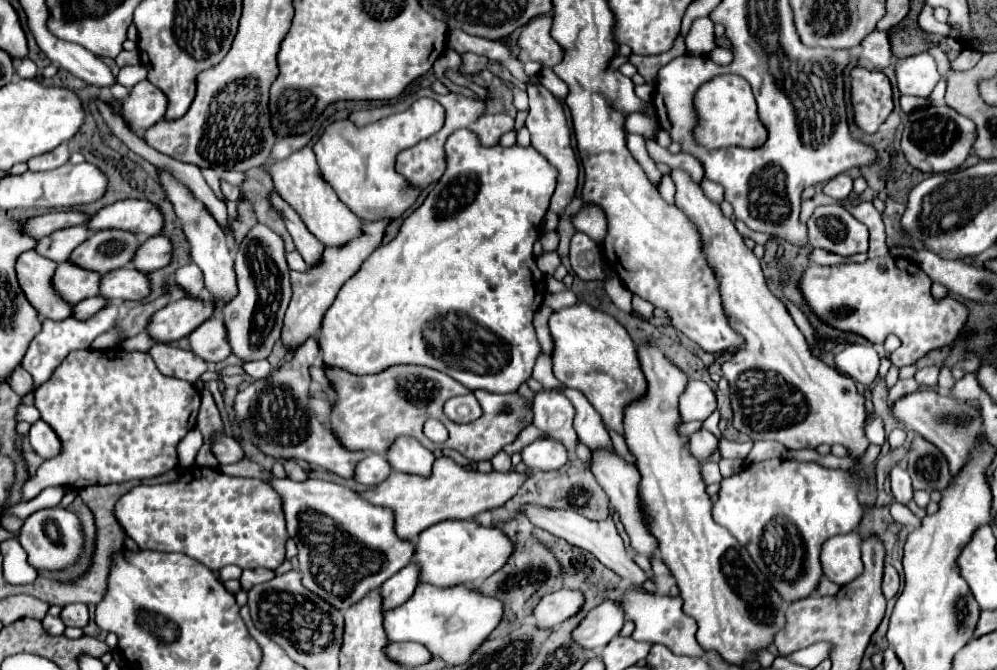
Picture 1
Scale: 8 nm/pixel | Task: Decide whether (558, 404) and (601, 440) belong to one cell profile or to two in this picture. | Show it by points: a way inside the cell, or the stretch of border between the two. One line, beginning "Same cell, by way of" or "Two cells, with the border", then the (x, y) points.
Two cells, with the border (562, 391), (568, 398), (568, 401), (574, 406), (575, 419), (573, 420), (573, 426), (579, 440)

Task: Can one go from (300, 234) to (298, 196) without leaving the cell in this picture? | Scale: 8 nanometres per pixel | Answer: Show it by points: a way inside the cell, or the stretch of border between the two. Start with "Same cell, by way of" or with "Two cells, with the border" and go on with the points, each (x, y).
Two cells, with the border (275, 190), (298, 213), (308, 231), (311, 231), (312, 235), (315, 235), (316, 239), (323, 243), (325, 247)

